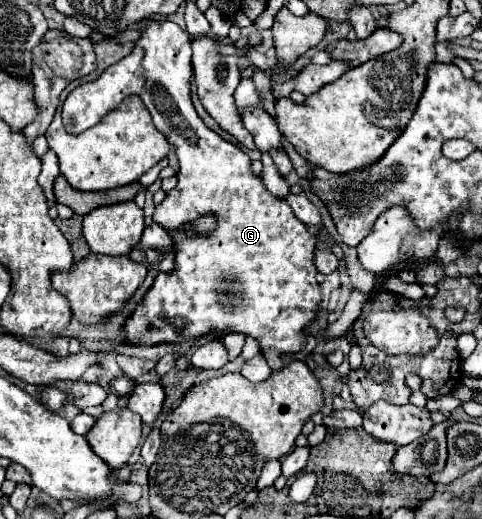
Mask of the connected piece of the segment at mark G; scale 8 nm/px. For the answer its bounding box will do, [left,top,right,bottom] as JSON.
[62,20,320,370]

